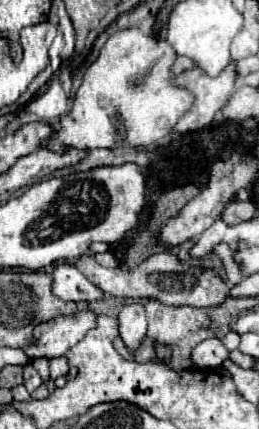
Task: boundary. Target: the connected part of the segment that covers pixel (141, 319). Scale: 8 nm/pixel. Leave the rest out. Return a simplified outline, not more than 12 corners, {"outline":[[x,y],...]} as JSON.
{"outline":[[141,303],[119,311],[119,337],[135,353],[147,335]]}

